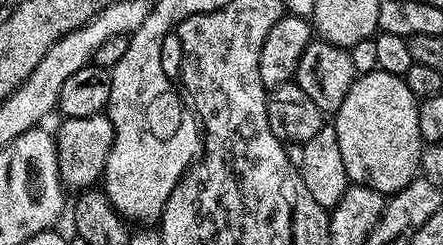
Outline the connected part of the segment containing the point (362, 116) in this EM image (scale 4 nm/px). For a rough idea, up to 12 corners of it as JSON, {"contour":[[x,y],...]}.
{"contour":[[378,67],[334,113],[351,183],[416,180],[420,98]]}

